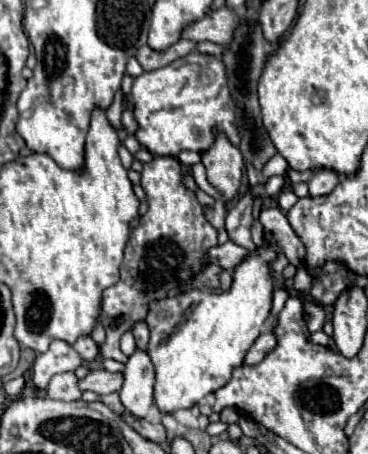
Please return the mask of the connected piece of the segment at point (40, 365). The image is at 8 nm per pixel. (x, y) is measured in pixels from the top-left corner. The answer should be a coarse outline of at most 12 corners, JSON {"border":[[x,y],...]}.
{"border":[[55,339],[33,365],[33,383],[45,389],[55,373],[75,371],[81,355]]}

